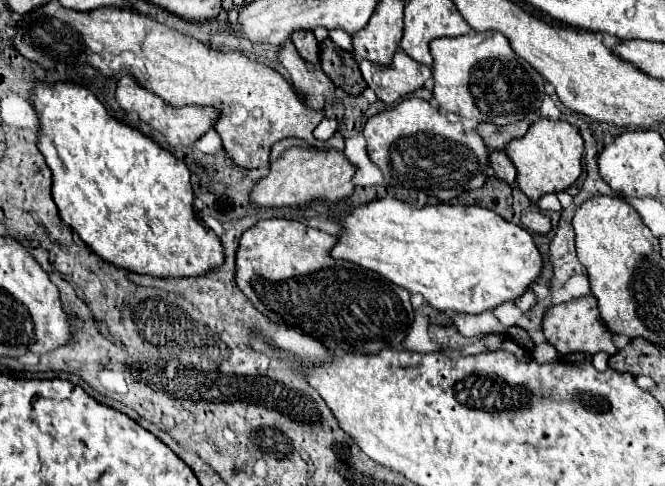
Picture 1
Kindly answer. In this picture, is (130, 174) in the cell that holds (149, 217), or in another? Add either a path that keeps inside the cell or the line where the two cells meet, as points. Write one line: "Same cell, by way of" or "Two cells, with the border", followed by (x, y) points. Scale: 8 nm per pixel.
Same cell, by way of (153, 212)

